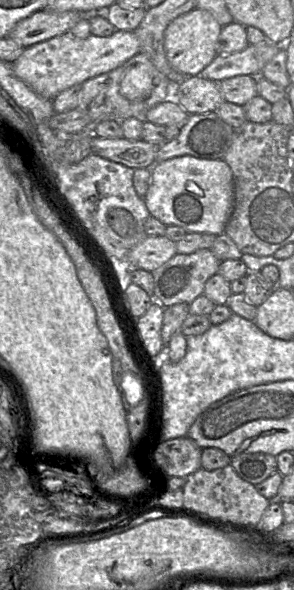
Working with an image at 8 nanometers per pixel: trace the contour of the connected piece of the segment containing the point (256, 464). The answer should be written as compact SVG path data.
M242 453L230 464L243 480L254 486L277 472L277 457L266 453Z

